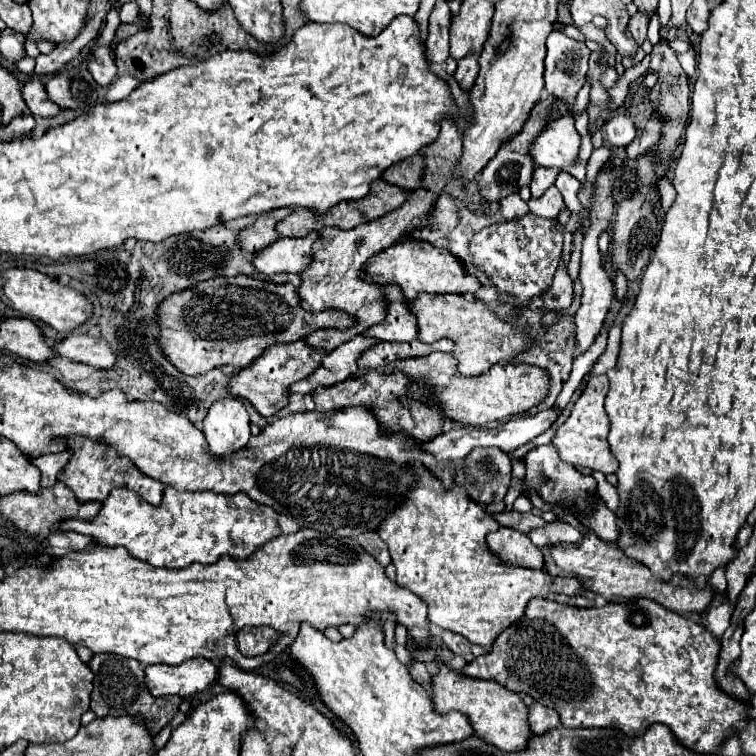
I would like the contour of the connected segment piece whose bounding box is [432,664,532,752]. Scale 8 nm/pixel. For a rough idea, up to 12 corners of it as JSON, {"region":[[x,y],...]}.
{"region":[[440,664],[438,714],[466,714],[474,734],[504,752],[532,736],[522,698],[494,680]]}

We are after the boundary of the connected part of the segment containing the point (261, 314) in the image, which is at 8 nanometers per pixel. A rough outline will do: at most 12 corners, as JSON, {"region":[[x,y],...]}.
{"region":[[242,274],[170,294],[158,344],[198,376],[318,328],[296,288]]}

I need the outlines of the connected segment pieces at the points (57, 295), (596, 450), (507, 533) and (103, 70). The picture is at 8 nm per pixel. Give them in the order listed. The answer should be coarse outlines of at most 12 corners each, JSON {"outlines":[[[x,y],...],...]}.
{"outlines":[[[28,268],[2,274],[10,306],[70,332],[92,316],[86,296]],[[592,376],[552,438],[562,462],[604,474],[608,378]],[[518,530],[486,536],[492,554],[510,566],[540,570],[542,550]],[[94,46],[88,70],[100,86],[116,78],[110,46]]]}

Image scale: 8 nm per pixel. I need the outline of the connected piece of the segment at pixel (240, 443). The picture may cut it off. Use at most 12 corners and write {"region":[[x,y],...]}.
{"region":[[234,396],[214,402],[202,432],[210,452],[228,456],[250,440],[250,420]]}

